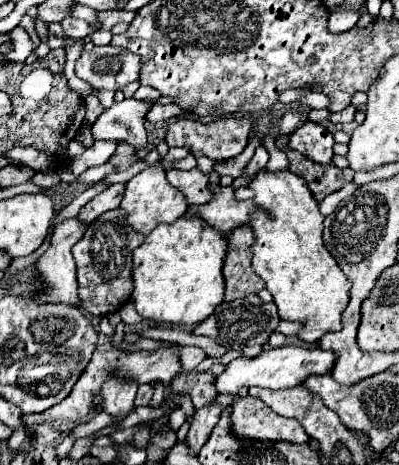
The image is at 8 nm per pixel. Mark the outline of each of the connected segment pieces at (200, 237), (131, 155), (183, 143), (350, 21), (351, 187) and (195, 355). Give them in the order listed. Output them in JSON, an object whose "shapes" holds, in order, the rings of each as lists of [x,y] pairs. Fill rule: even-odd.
{"shapes":[[[[199,215],[179,217],[175,223],[155,227],[133,251],[133,301],[139,315],[153,321],[197,325],[223,301],[223,261],[227,237],[207,225]]],[[[121,143],[121,145],[117,147],[117,151],[115,151],[115,155],[109,159],[109,163],[115,165],[115,167],[119,167],[119,171],[125,171],[125,169],[131,167],[135,161],[139,161],[139,159],[135,157],[135,147],[129,145],[129,143]]],[[[223,117],[223,119],[211,121],[211,123],[201,123],[201,121],[193,121],[193,119],[179,119],[169,127],[165,141],[169,147],[187,147],[189,151],[201,151],[215,161],[225,161],[225,159],[237,157],[245,149],[251,127],[253,127],[251,117],[241,117],[241,119],[239,117]]],[[[355,9],[333,11],[329,17],[329,31],[331,33],[349,31],[353,25],[357,25],[357,21],[359,21],[359,13]],[[343,13],[347,13],[347,15],[343,15]]],[[[351,181],[351,183],[347,183],[343,189],[339,189],[337,193],[331,193],[331,195],[327,195],[321,203],[319,203],[319,211],[321,211],[321,215],[331,215],[333,211],[335,211],[335,207],[339,205],[339,201],[343,201],[345,197],[349,197],[355,189],[357,189],[359,185],[355,183],[355,181]]],[[[181,347],[179,355],[181,355],[181,367],[183,367],[183,371],[193,371],[195,365],[201,363],[207,357],[205,351],[199,349],[199,347]]]]}

